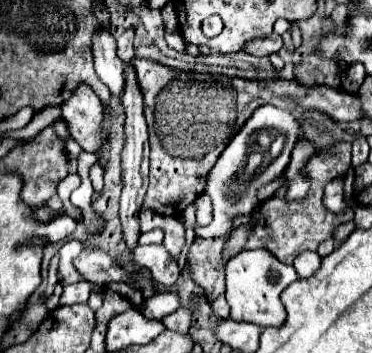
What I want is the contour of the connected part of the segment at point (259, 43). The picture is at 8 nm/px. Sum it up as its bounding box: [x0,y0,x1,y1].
[245,33,283,55]

